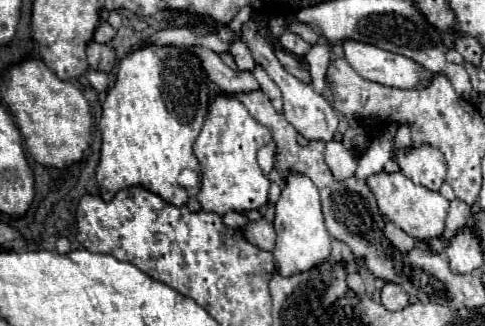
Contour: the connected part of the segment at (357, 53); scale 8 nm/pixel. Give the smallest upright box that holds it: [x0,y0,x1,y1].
[343,42,437,90]

